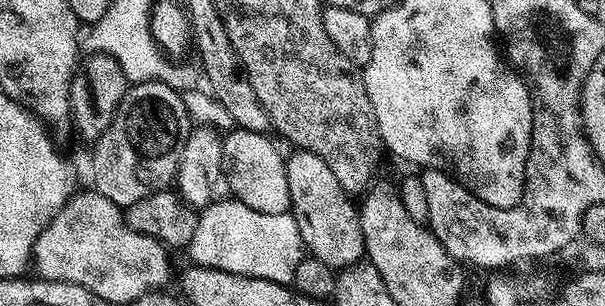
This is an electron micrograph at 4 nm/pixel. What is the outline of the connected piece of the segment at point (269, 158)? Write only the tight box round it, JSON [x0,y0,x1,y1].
[223,128,291,214]

